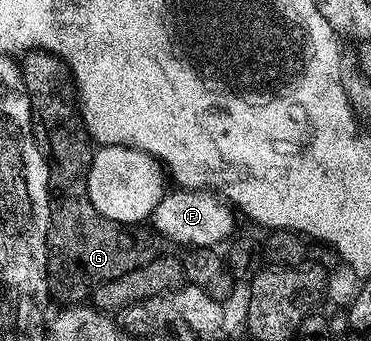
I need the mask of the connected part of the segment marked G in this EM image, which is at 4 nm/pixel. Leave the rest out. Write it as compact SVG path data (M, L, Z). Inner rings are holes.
M40 52L32 53L24 60L21 71L31 103L31 125L47 163L47 190L51 205L51 221L47 227L47 290L54 299L55 296L59 299L60 305L82 304L97 286L113 282L113 278L121 278L121 274L129 270L137 270L141 258L148 255L147 240L143 236L135 237L130 227L97 214L97 210L93 210L93 202L89 202L87 168L91 165L93 144L77 111L63 62L50 53Z

